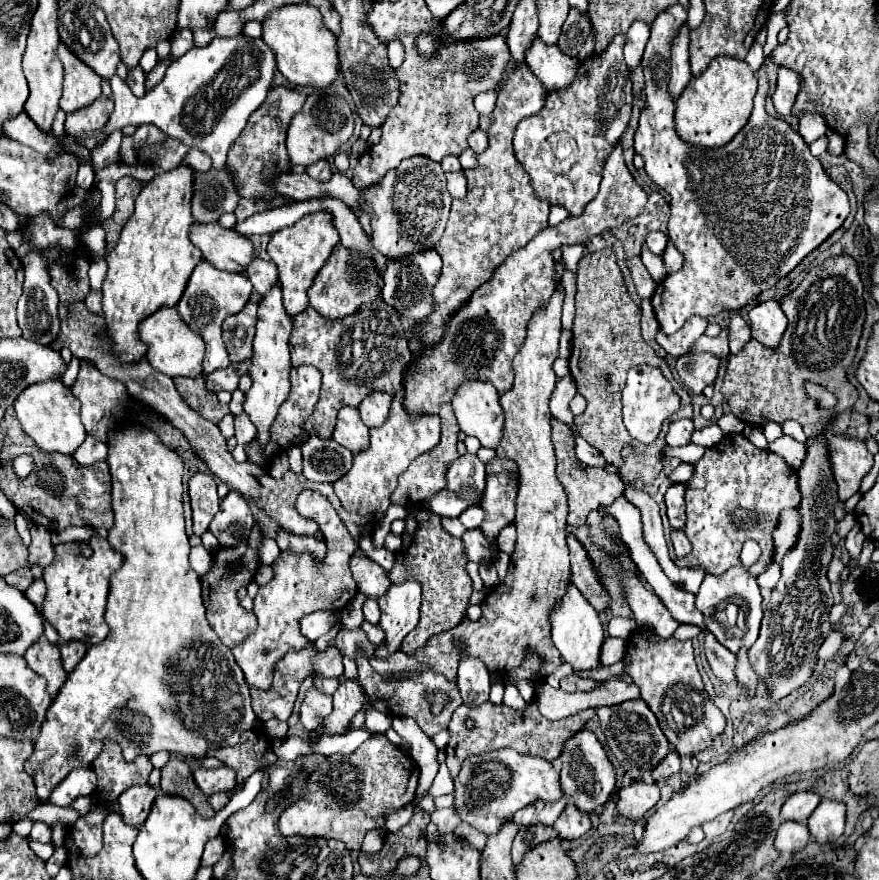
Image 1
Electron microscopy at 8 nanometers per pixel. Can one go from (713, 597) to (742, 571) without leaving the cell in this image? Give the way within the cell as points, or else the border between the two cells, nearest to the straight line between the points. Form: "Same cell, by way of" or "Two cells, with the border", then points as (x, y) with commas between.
Same cell, by way of (715, 587), (727, 578)

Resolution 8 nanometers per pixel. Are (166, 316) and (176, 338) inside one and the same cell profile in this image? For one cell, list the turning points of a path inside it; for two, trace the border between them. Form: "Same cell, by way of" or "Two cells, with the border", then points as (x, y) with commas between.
Same cell, by way of (176, 336)

